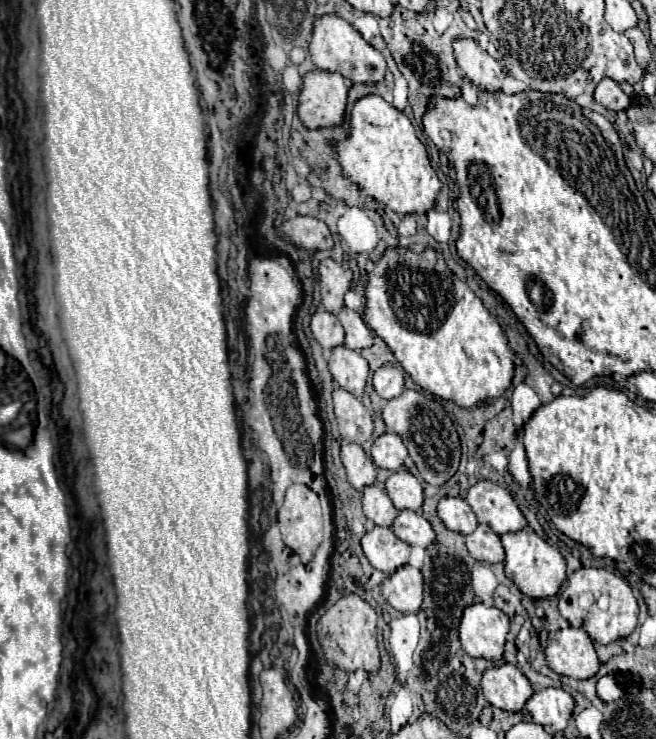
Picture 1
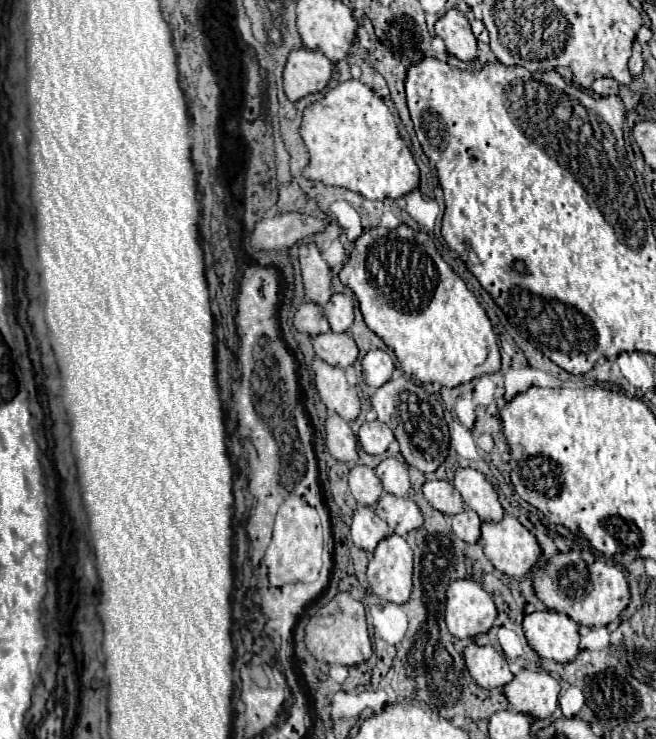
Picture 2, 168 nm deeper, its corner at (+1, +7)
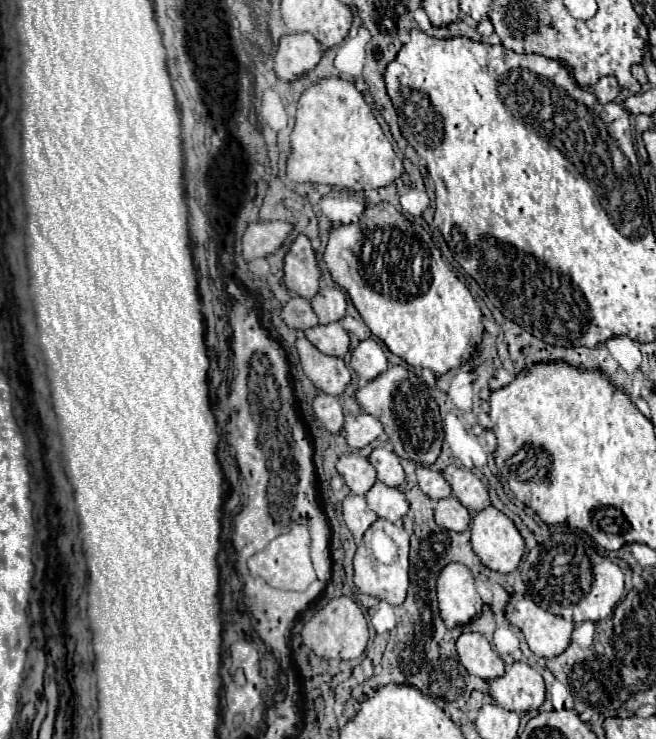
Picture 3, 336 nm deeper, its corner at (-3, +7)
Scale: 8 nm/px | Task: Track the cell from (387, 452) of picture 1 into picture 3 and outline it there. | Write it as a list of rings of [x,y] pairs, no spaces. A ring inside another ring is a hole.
[[[359,413],[357,417],[349,417],[345,421],[345,437],[353,449],[371,445],[381,435],[383,435],[381,421],[369,413]]]

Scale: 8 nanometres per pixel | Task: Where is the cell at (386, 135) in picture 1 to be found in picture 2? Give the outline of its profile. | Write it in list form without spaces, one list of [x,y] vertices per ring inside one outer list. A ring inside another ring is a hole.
[[[357,79],[339,83],[335,89],[329,89],[323,99],[311,103],[303,111],[301,121],[301,139],[309,151],[309,163],[303,169],[303,177],[309,181],[321,181],[325,185],[345,187],[361,193],[365,199],[395,199],[403,197],[419,185],[419,167],[411,157],[405,141],[397,131],[397,123],[389,113],[381,97],[377,97],[371,87],[363,85]]]

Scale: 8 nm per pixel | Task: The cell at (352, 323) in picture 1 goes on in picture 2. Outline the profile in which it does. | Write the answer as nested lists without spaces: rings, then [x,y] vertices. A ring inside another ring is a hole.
[[[345,293],[331,295],[329,303],[323,309],[325,309],[325,317],[331,325],[331,331],[343,333],[353,325],[353,301]]]

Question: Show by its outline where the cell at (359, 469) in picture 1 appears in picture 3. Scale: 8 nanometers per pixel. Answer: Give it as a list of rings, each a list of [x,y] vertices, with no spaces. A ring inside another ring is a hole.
[[[319,391],[319,395],[313,401],[313,411],[315,411],[315,417],[323,423],[323,427],[327,427],[331,435],[341,433],[345,425],[345,415],[341,411],[339,399],[333,399],[331,395],[325,395]]]

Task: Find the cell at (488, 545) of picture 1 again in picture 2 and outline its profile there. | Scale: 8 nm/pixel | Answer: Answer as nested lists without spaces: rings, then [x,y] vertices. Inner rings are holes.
[[[465,509],[457,515],[451,515],[451,529],[465,543],[477,543],[479,541],[479,535],[481,535],[479,527],[481,527],[481,519],[471,509]]]

